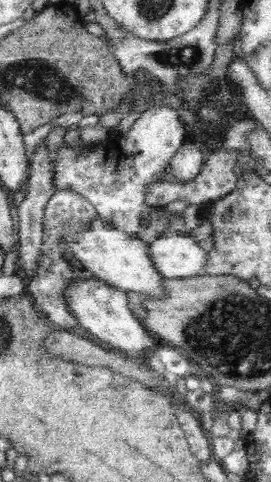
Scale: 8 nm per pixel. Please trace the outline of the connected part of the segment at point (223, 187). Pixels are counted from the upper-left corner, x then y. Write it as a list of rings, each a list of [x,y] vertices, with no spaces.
[[[217,149],[213,154],[209,154],[206,162],[204,163],[199,175],[193,180],[183,182],[167,182],[164,183],[153,183],[149,185],[149,191],[147,191],[147,201],[145,203],[151,204],[153,207],[163,207],[170,201],[176,200],[177,198],[185,198],[189,200],[191,205],[202,206],[203,202],[209,202],[215,199],[221,199],[225,197],[229,192],[233,191],[236,187],[236,176],[233,172],[235,167],[236,157],[241,154],[241,151],[236,153],[227,153],[222,149]]]

